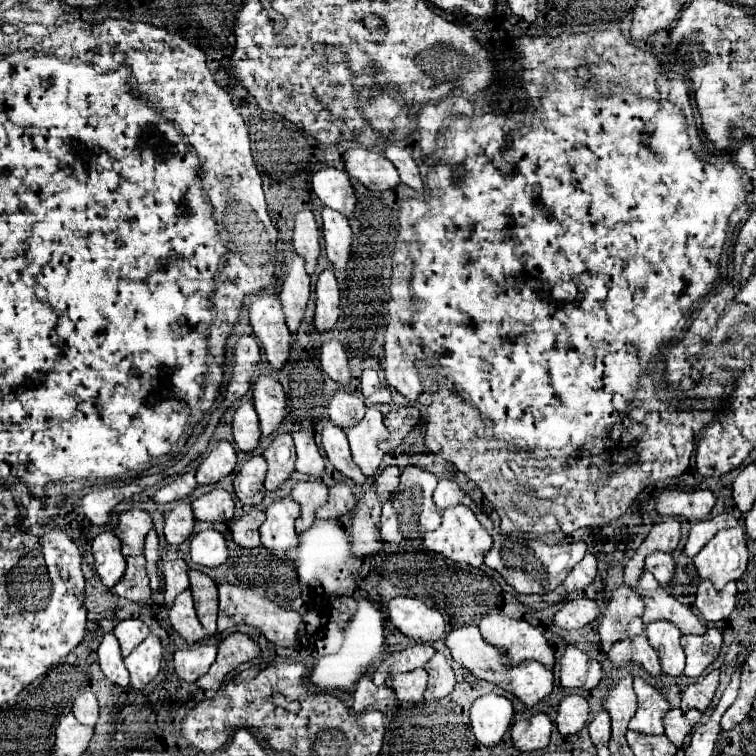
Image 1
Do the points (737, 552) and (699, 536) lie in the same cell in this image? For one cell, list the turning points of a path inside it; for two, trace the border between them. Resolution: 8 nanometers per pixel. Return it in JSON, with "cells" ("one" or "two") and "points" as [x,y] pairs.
{"cells":"two","points":[[693,559],[717,532],[727,528],[734,528],[738,525]]}

